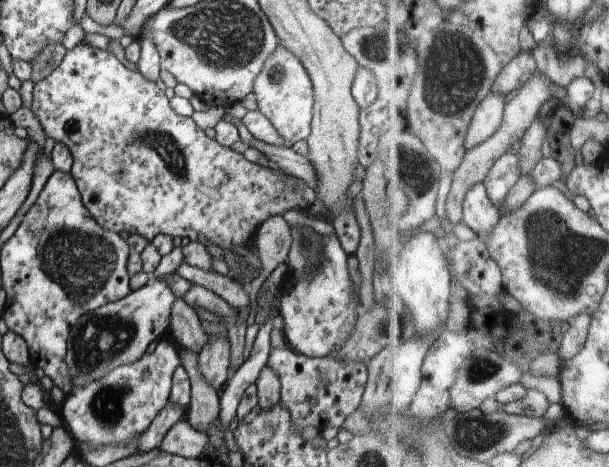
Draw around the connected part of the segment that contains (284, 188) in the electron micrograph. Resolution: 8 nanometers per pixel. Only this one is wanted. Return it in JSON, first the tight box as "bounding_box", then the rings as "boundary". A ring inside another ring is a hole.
{"bounding_box":[31,43,316,251],"boundary":[[[80,43],[72,50],[67,50],[62,64],[44,80],[34,86],[34,101],[31,112],[36,116],[38,123],[42,126],[44,133],[53,138],[56,143],[64,144],[73,157],[71,176],[79,189],[83,204],[86,206],[90,216],[101,228],[114,233],[128,232],[128,234],[142,235],[149,241],[159,235],[169,235],[172,238],[181,238],[187,241],[197,241],[208,245],[214,243],[220,249],[232,251],[236,244],[246,245],[250,236],[273,215],[282,215],[285,210],[306,210],[310,208],[316,198],[314,190],[310,189],[302,180],[292,176],[282,176],[270,166],[263,168],[258,164],[249,162],[242,153],[235,152],[231,147],[222,147],[216,140],[208,138],[205,131],[198,127],[191,117],[178,115],[171,107],[169,99],[157,84],[147,80],[139,71],[128,70],[118,58],[110,51],[92,48],[87,43]]]}

